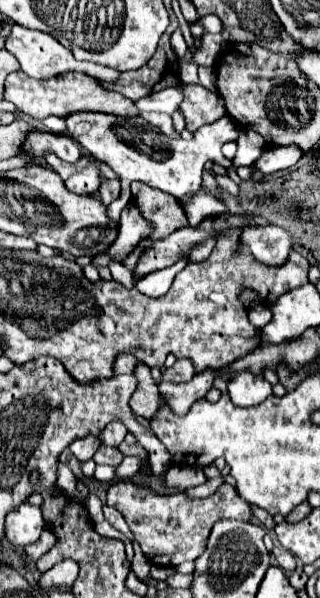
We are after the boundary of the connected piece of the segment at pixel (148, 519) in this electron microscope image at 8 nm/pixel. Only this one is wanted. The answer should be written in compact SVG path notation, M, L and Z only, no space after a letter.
M121 480L115 484L115 490L111 488L107 492L107 504L123 514L143 554L155 566L177 566L185 560L195 560L201 556L207 546L207 536L217 520L235 518L251 522L253 518L251 504L243 502L231 484L221 484L219 490L209 498L189 500L185 494L157 494L129 480Z

